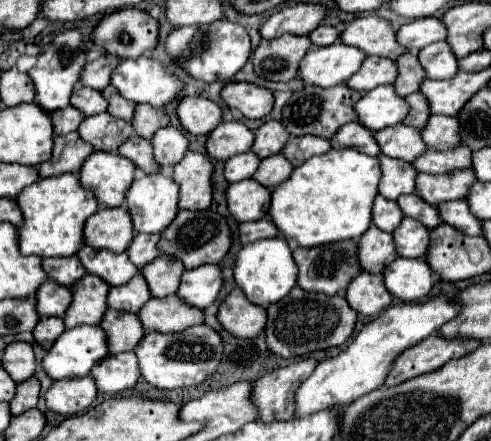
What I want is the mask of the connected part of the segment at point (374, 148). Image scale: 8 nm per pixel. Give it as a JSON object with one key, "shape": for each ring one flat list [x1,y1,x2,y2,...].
{"shape":[[349,122,349,124,345,124,345,128,339,128,337,134,331,138,331,146,335,150,355,148,367,156,379,154,379,146,373,140,373,132,367,130,365,126,361,126,359,122]]}

